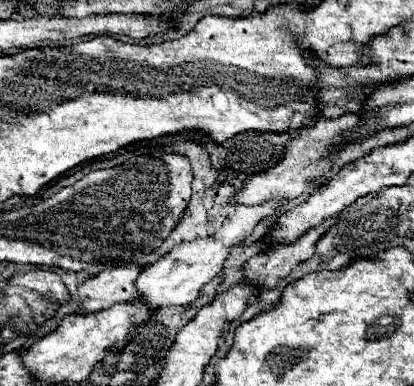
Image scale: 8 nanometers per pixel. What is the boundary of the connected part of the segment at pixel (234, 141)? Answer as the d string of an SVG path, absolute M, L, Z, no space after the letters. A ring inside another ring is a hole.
M238 133L220 145L208 143L206 151L210 155L210 163L218 171L216 181L232 185L238 191L252 175L258 175L274 167L282 159L290 139L292 139L290 133Z

